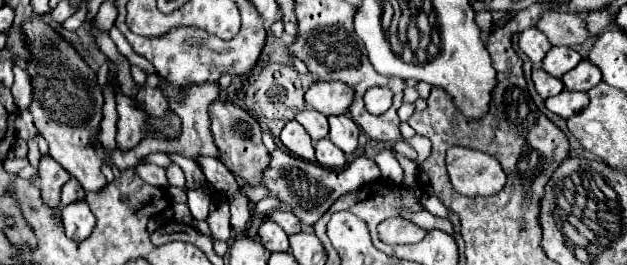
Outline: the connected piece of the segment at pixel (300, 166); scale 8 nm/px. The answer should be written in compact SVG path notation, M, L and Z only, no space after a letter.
M277 148L271 154L269 168L265 170L265 186L271 190L271 194L275 194L285 204L287 210L295 212L295 216L301 220L301 224L313 226L329 210L329 206L335 200L339 200L341 196L347 196L351 192L357 192L365 184L375 182L379 176L381 174L379 174L377 164L365 156L355 158L341 170L329 170L329 168L321 168L317 164L305 162L305 160L291 156Z

